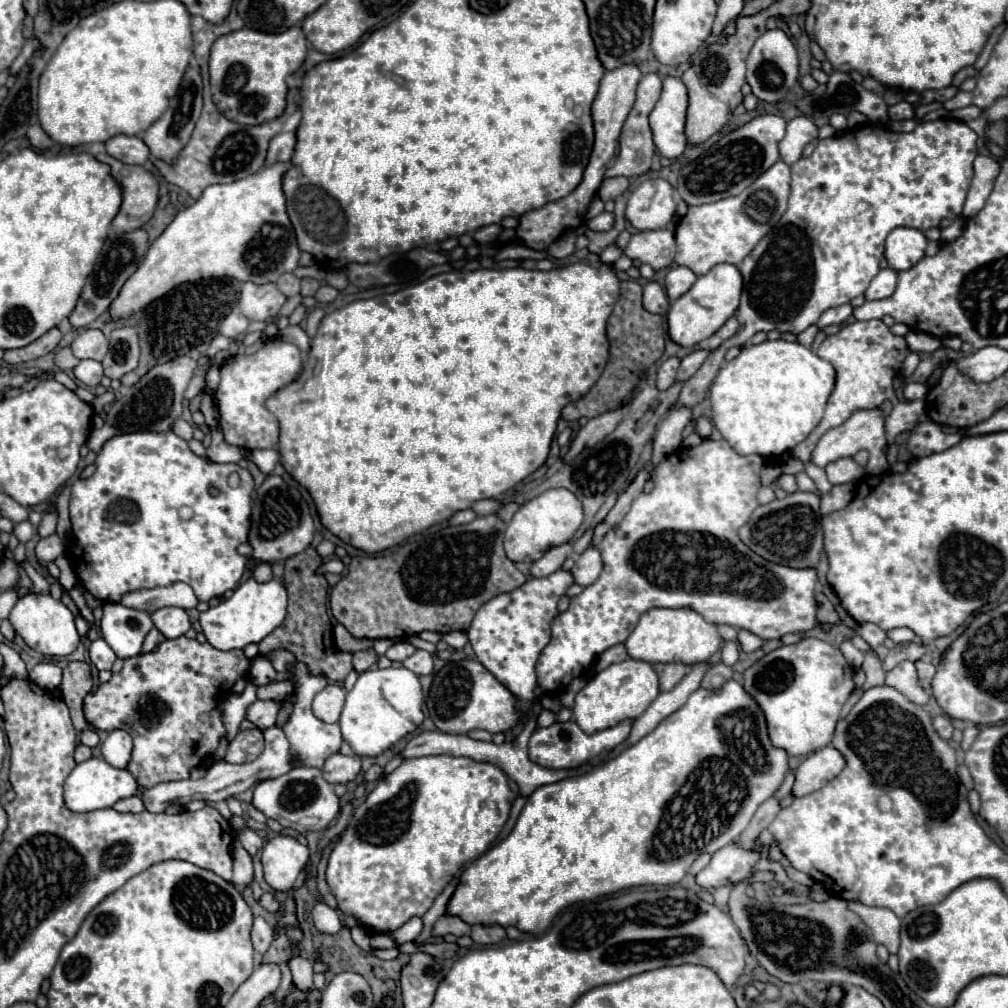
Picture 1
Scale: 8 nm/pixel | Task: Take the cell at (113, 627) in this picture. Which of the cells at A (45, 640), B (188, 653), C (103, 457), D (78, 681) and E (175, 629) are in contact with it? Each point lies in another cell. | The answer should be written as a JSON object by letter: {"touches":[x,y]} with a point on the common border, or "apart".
{"A":"apart","B":{"touches":[132,656]},"C":{"touches":[111,602]},"D":"apart","E":{"touches":[151,619]}}

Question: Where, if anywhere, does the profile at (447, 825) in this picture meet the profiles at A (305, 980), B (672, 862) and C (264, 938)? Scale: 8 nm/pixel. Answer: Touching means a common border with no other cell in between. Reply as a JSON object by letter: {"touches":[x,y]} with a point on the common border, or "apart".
{"A":"apart","B":{"touches":[471,861]},"C":"apart"}

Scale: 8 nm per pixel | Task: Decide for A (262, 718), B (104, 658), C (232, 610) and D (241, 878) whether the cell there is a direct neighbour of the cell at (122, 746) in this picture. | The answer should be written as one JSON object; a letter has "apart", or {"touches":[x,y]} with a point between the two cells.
{"A":"apart","B":"apart","C":"apart","D":"apart"}

